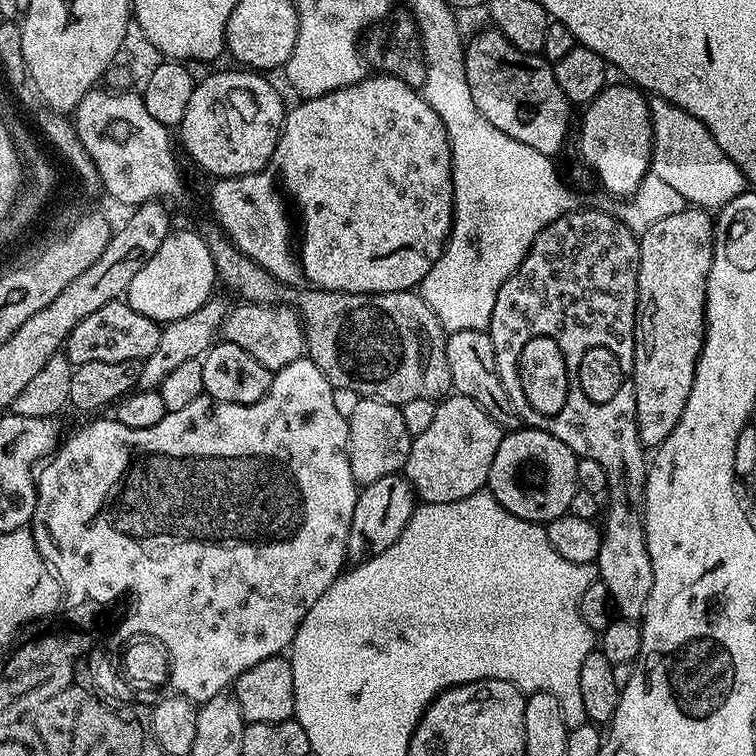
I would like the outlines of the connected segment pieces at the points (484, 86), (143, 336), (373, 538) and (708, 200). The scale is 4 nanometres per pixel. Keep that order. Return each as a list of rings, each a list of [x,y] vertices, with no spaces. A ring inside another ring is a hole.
[[[487,31],[478,33],[472,41],[468,40],[463,45],[465,78],[478,114],[482,114],[490,126],[498,126],[502,134],[510,134],[510,138],[538,150],[543,156],[555,157],[568,136],[570,105],[554,78],[553,65],[543,55],[519,52],[501,32]]]
[[[112,300],[90,318],[82,318],[66,341],[66,355],[73,366],[86,362],[142,362],[154,354],[161,325],[138,314],[123,300]]]
[[[397,474],[378,478],[378,482],[370,482],[359,489],[354,506],[354,516],[348,534],[349,557],[353,561],[363,562],[371,556],[382,554],[382,550],[390,550],[400,537],[401,530],[410,522],[412,513],[417,507],[418,500],[412,491],[411,484],[403,475]]]
[[[653,99],[650,104],[652,142],[650,145],[651,175],[662,178],[670,190],[678,190],[689,205],[703,210],[719,210],[746,191],[742,170],[718,146],[718,142],[686,110],[674,106],[669,100]]]

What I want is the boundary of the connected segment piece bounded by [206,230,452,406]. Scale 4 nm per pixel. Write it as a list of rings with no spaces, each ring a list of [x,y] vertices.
[[[213,230],[212,233],[207,233],[206,241],[209,254],[213,258],[213,266],[216,268],[217,281],[221,285],[225,284],[234,295],[240,296],[236,298],[239,298],[245,304],[291,306],[300,313],[300,318],[304,325],[304,346],[307,359],[313,360],[318,366],[318,370],[322,370],[322,374],[332,383],[333,389],[341,390],[340,388],[345,388],[348,392],[357,392],[355,394],[357,397],[381,400],[387,404],[395,404],[397,406],[406,402],[414,402],[414,398],[426,398],[436,402],[449,395],[452,388],[452,379],[450,378],[450,368],[446,366],[446,346],[444,345],[446,333],[444,327],[438,322],[434,310],[430,310],[430,306],[424,301],[423,296],[412,290],[406,292],[331,292],[321,288],[293,288],[290,284],[283,284],[278,278],[271,276],[265,268],[258,266],[248,256],[239,252],[219,231]]]

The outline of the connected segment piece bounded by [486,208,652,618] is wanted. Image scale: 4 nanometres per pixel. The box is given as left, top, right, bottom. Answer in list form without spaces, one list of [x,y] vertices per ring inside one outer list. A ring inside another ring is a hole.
[[[588,208],[585,212],[573,210],[564,216],[559,216],[557,220],[552,220],[534,238],[528,253],[522,258],[522,262],[502,282],[502,290],[498,290],[498,298],[494,302],[494,314],[490,318],[487,326],[487,334],[492,339],[494,346],[494,358],[496,359],[496,369],[498,378],[502,382],[502,390],[506,390],[506,398],[510,398],[510,406],[514,406],[514,414],[521,425],[530,428],[541,428],[548,432],[558,442],[570,446],[570,450],[577,458],[593,460],[602,466],[608,475],[608,486],[612,501],[606,504],[608,517],[602,523],[602,535],[600,537],[600,551],[597,552],[595,565],[598,569],[598,580],[606,586],[609,601],[614,605],[615,611],[624,618],[636,618],[643,613],[646,598],[650,598],[650,586],[652,585],[652,567],[650,566],[650,556],[644,545],[644,526],[642,523],[642,512],[637,505],[641,503],[646,474],[648,473],[648,460],[646,459],[646,449],[640,443],[640,433],[636,431],[636,395],[632,389],[632,378],[629,373],[632,371],[632,352],[636,348],[636,270],[638,268],[638,254],[640,253],[640,242],[637,233],[631,232],[625,224],[615,215],[608,212],[599,212],[596,208]],[[540,379],[544,380],[568,380],[568,389],[564,392],[564,397],[560,400],[556,412],[540,413],[540,408],[532,404],[528,397],[528,387],[536,388],[540,384]]]

